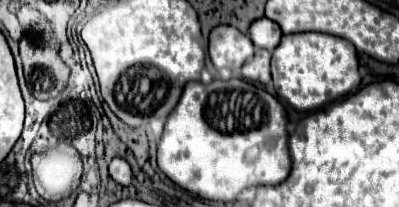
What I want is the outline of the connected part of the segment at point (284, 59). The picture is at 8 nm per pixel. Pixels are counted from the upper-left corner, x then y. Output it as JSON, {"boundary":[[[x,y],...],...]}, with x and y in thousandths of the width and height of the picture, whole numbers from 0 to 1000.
{"boundary":[[[802,155],[712,174],[682,251],[682,377],[692,454],[727,512],[757,541],[792,531],[897,425],[902,357],[892,232],[867,184]]]}

